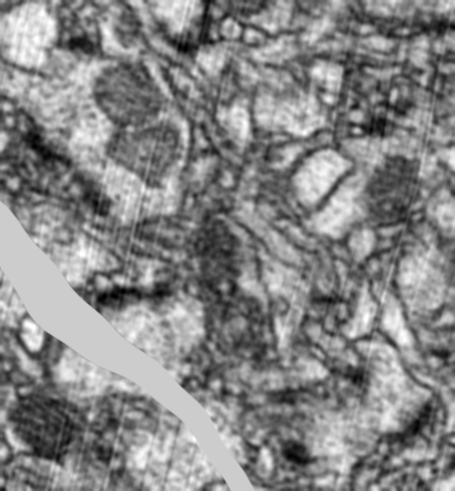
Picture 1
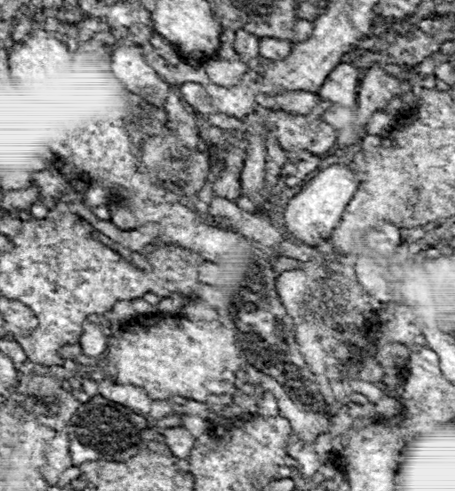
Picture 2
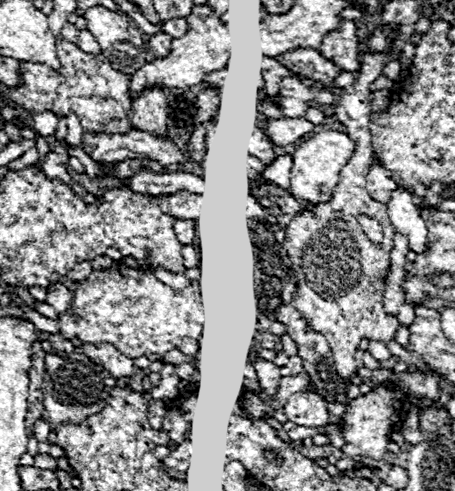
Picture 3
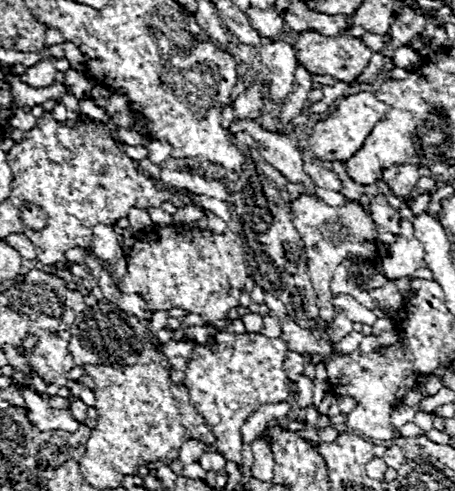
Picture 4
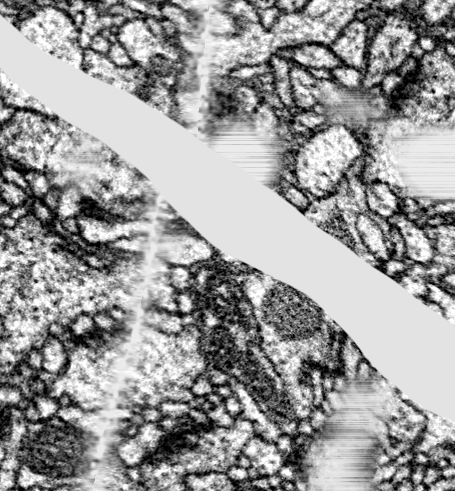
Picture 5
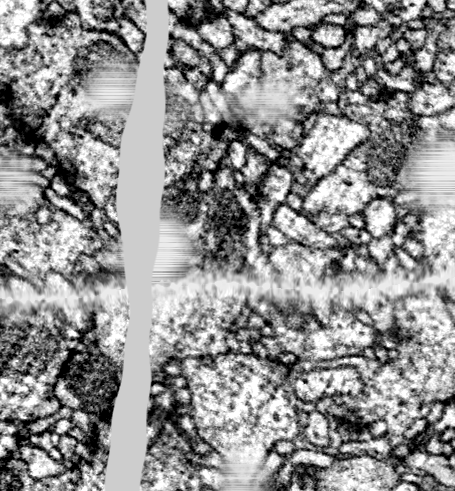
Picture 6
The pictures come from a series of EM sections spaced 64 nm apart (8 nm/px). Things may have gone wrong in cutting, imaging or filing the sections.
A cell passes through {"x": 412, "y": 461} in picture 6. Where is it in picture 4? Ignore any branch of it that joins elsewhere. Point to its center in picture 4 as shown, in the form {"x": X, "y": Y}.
{"x": 454, "y": 460}

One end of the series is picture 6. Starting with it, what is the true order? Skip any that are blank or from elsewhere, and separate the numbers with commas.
6, 1, 4, 2, 5, 3

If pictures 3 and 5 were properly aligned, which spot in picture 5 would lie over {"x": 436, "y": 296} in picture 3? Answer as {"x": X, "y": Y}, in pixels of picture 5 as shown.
{"x": 442, "y": 294}

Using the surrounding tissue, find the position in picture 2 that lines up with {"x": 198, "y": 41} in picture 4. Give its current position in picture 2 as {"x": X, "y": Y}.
{"x": 168, "y": 128}

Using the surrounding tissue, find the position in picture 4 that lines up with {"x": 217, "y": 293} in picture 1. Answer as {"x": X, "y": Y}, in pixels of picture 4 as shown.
{"x": 254, "y": 232}

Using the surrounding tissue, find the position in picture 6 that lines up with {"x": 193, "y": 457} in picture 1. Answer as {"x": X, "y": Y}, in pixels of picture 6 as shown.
{"x": 261, "y": 413}

